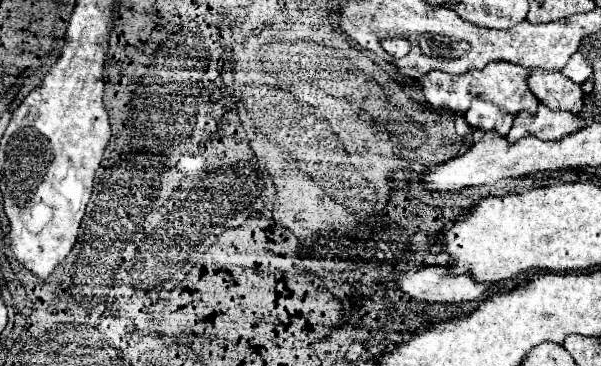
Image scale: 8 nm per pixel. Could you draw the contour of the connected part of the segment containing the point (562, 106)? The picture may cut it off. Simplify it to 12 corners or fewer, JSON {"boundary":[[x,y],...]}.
{"boundary":[[534,69],[532,93],[552,111],[580,113],[584,95],[560,71]]}

